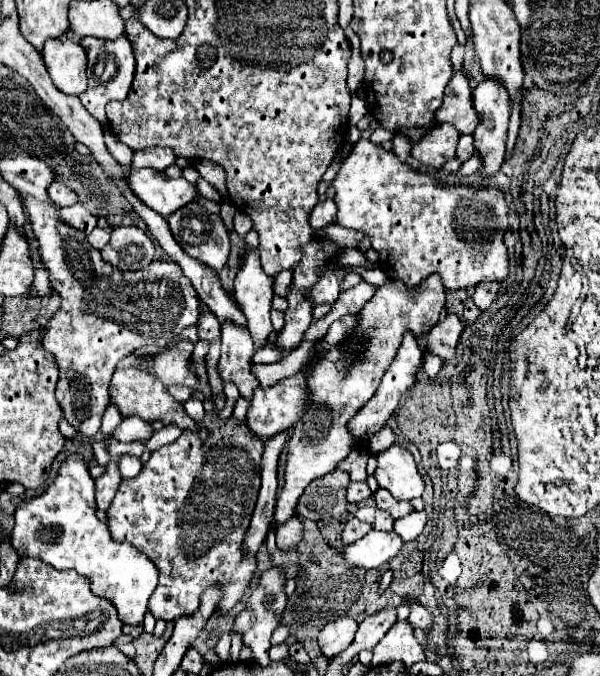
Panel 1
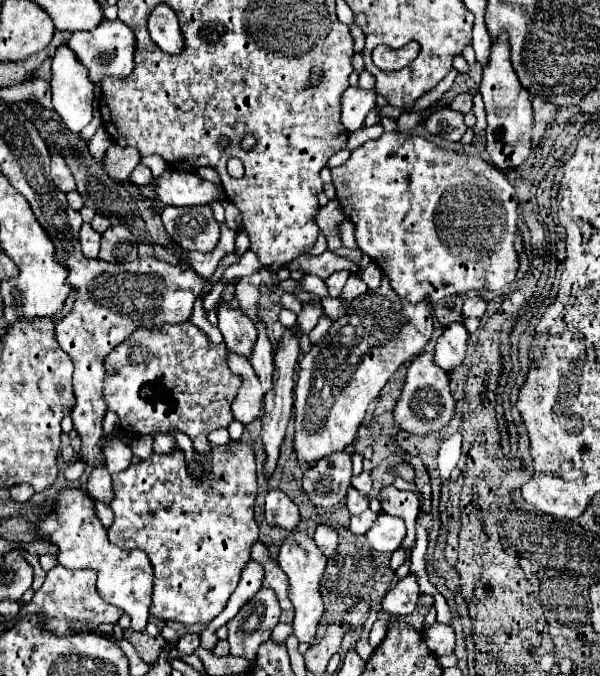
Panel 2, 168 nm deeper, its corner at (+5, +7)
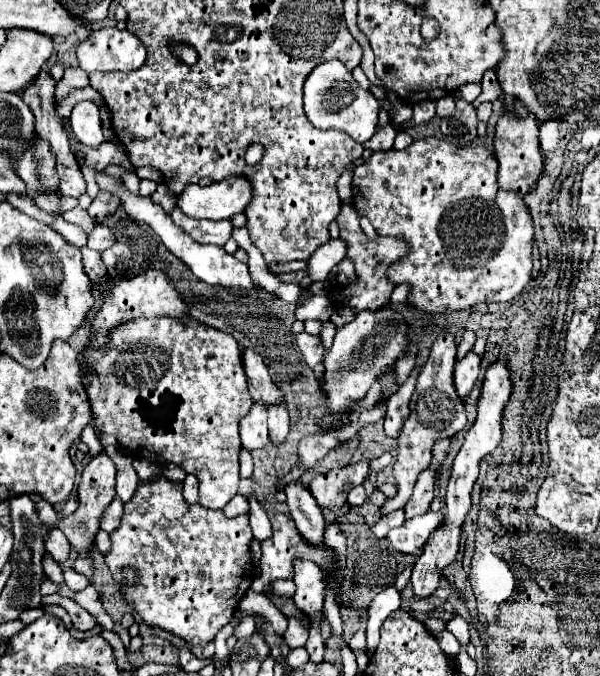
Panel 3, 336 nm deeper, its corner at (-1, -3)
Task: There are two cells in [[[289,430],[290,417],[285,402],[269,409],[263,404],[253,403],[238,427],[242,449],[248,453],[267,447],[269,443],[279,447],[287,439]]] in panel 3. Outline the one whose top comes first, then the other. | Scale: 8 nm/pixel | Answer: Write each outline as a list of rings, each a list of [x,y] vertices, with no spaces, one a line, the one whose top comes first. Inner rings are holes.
[[[286,403],[270,406],[268,409],[268,433],[270,443],[280,446],[287,439],[290,430],[290,417]]]
[[[253,403],[251,411],[239,421],[238,432],[242,449],[248,453],[267,447],[270,443],[268,409],[263,404]]]

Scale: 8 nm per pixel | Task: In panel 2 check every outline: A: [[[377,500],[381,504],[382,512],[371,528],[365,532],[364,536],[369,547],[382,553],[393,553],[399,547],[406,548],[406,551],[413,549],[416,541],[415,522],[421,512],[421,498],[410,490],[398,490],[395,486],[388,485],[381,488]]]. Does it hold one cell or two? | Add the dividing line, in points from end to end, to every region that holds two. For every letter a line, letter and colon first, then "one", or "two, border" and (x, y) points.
A: two, border (382, 511), (397, 516), (404, 524), (405, 535), (400, 543), (401, 546)

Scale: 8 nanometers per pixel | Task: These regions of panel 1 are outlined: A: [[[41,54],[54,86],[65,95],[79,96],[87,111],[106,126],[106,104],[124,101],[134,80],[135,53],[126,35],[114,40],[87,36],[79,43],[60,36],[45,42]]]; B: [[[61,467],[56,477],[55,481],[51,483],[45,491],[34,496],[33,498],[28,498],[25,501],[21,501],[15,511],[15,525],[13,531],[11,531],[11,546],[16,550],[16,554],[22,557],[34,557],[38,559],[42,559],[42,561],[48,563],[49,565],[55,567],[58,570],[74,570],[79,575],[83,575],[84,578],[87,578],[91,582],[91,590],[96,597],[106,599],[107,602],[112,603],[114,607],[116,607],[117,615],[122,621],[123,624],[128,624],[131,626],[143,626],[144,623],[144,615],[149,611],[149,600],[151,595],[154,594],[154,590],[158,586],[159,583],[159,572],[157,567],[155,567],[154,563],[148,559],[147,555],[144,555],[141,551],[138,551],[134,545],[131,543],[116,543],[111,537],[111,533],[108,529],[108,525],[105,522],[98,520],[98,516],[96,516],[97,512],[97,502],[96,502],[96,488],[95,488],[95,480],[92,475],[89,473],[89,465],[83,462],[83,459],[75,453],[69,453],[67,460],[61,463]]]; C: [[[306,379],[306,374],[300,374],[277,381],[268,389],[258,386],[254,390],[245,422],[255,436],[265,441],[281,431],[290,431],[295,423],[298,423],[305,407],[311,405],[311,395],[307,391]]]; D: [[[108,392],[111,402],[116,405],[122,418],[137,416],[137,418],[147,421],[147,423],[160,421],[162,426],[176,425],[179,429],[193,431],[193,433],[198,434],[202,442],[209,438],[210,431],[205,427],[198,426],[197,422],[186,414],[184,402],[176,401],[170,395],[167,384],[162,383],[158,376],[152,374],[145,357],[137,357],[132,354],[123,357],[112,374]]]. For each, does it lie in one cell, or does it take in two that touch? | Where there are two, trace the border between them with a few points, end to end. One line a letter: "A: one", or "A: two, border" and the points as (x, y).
A: two, border (79, 42), (86, 55), (87, 76), (86, 89), (79, 96)
B: one
C: one
D: one

